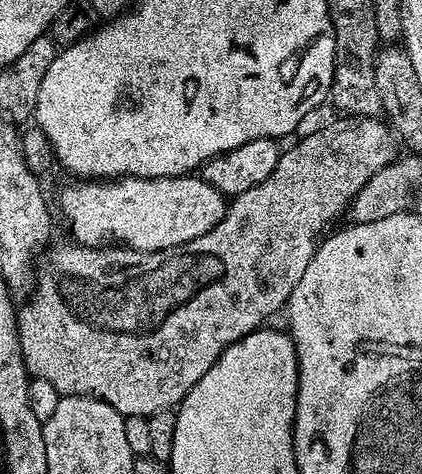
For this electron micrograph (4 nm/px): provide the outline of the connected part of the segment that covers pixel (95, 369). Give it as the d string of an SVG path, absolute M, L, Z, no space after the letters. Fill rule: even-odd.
M362 118L353 121L350 127L341 127L330 135L322 137L318 143L309 143L301 147L293 156L282 158L277 166L277 171L268 183L257 188L248 196L249 204L245 207L245 216L237 227L237 232L226 241L222 247L214 251L201 251L198 255L185 255L189 253L177 253L172 257L165 257L162 263L153 263L148 267L140 263L138 252L128 250L120 245L106 245L100 249L95 247L83 247L72 242L65 243L49 259L49 271L41 275L41 284L37 287L37 296L30 301L29 307L22 306L19 311L21 325L21 349L26 355L26 363L29 366L30 376L36 377L41 383L49 383L62 397L76 397L77 399L98 399L107 405L111 405L120 415L130 419L143 419L154 421L160 415L168 411L177 411L189 399L189 394L208 377L218 370L217 362L236 345L240 339L248 337L252 331L257 331L268 319L273 319L277 314L288 308L291 297L299 283L303 281L304 274L312 266L314 259L318 258L317 242L325 235L325 230L348 209L354 205L361 190L368 185L376 174L385 166L392 163L399 155L399 143L394 132L378 118Z

